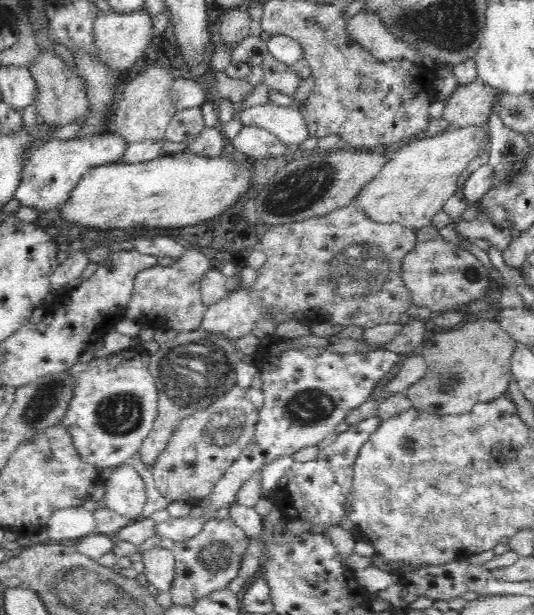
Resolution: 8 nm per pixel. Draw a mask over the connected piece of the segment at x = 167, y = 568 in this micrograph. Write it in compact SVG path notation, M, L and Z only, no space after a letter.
M161 546L145 550L137 558L144 563L144 573L148 583L156 587L159 592L169 592L173 577L175 577L175 556L172 550Z

